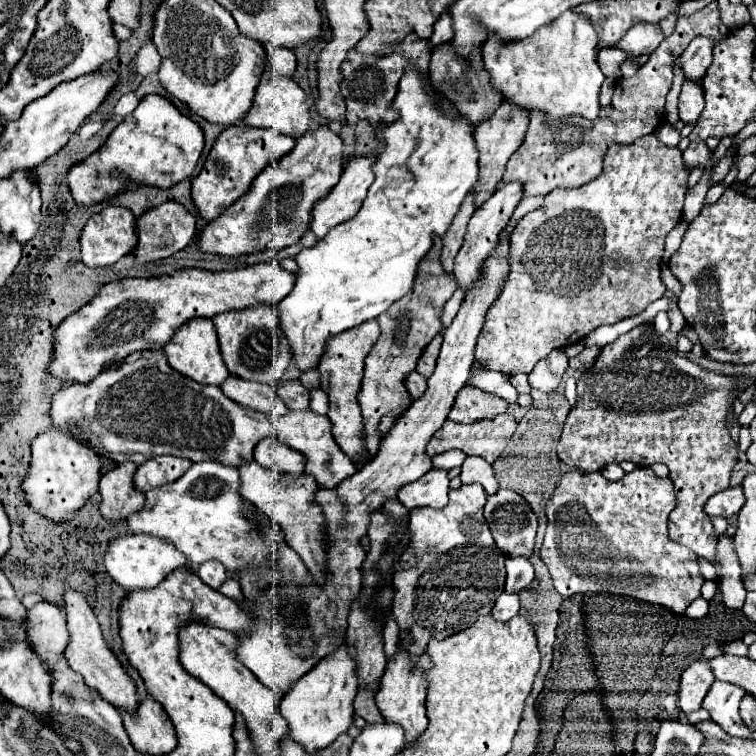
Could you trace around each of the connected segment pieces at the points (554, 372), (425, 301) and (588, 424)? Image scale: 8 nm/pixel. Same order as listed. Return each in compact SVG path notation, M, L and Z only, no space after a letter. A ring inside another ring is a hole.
M554 349L548 357L544 357L542 361L536 363L528 381L534 389L544 391L544 393L552 393L560 385L566 367L568 367L568 357L566 357L564 349Z
M434 237L434 247L428 251L428 255L422 259L416 275L414 289L406 293L402 299L390 305L386 313L378 317L380 323L380 339L372 347L370 355L366 357L366 369L364 369L364 379L362 379L362 389L358 393L360 407L362 407L362 417L364 417L364 435L366 435L366 447L370 455L374 457L380 445L380 435L376 431L380 417L386 413L400 415L410 403L410 395L404 387L404 379L410 371L416 369L418 355L430 343L430 339L442 331L440 325L440 313L444 303L452 297L456 291L456 281L454 275L448 273L440 261L440 251L442 251L442 239Z
M636 325L628 333L620 335L614 343L602 347L594 365L578 377L576 385L578 399L576 407L572 407L568 413L562 437L556 447L558 459L568 467L586 473L600 471L610 463L622 461L632 461L634 465L664 463L670 469L670 479L676 494L676 507L668 517L670 539L692 549L698 557L704 557L716 569L720 569L714 559L718 537L714 535L712 521L704 513L704 505L708 497L728 487L732 467L738 461L738 445L730 437L724 423L724 417L730 409L730 389L734 389L734 381L722 373L706 371L674 351L670 341L654 327Z

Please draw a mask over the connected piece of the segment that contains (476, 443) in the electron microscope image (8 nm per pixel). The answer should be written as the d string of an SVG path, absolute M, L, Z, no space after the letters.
M500 413L492 419L480 419L480 421L474 421L468 425L466 423L454 423L454 421L446 419L444 425L428 441L426 455L434 457L434 455L440 455L440 453L450 451L450 449L460 449L466 455L478 455L478 457L486 459L488 463L494 463L494 459L504 451L504 447L506 447L508 439L512 437L514 431L516 431L516 419L512 413Z

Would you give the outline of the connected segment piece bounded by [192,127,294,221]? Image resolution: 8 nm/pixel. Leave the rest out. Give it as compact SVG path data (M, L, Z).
M228 127L220 133L216 143L210 149L210 155L198 177L192 179L192 199L200 215L208 221L224 213L232 203L236 203L252 185L252 181L270 165L276 163L282 155L290 153L294 139L270 131L270 129L252 129L252 127Z

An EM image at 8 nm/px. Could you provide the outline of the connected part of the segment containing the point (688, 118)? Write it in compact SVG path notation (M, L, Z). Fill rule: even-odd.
M686 79L682 85L678 109L680 109L680 119L684 123L696 123L696 119L704 109L704 91L692 79Z

